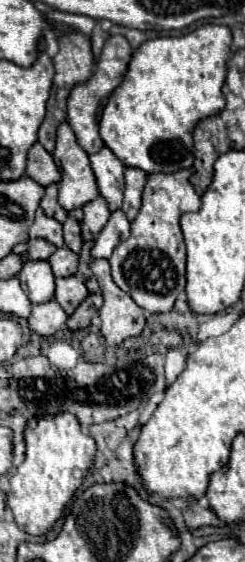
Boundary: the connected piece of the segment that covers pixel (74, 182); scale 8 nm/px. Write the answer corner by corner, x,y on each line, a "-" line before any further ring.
62,123
58,127
56,149
52,157
62,173
62,181
58,183
58,203
66,211
82,209
88,201
94,201
98,197
98,187
88,155
76,143
74,131
68,123

